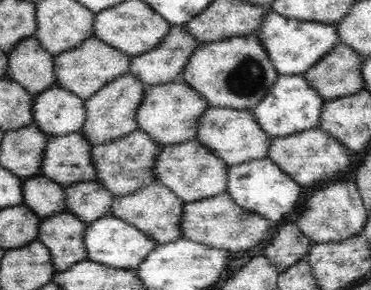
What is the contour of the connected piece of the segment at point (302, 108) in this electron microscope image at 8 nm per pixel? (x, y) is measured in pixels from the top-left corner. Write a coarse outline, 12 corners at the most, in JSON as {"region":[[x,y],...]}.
{"region":[[281,75],[248,110],[270,137],[318,127],[325,99]]}

